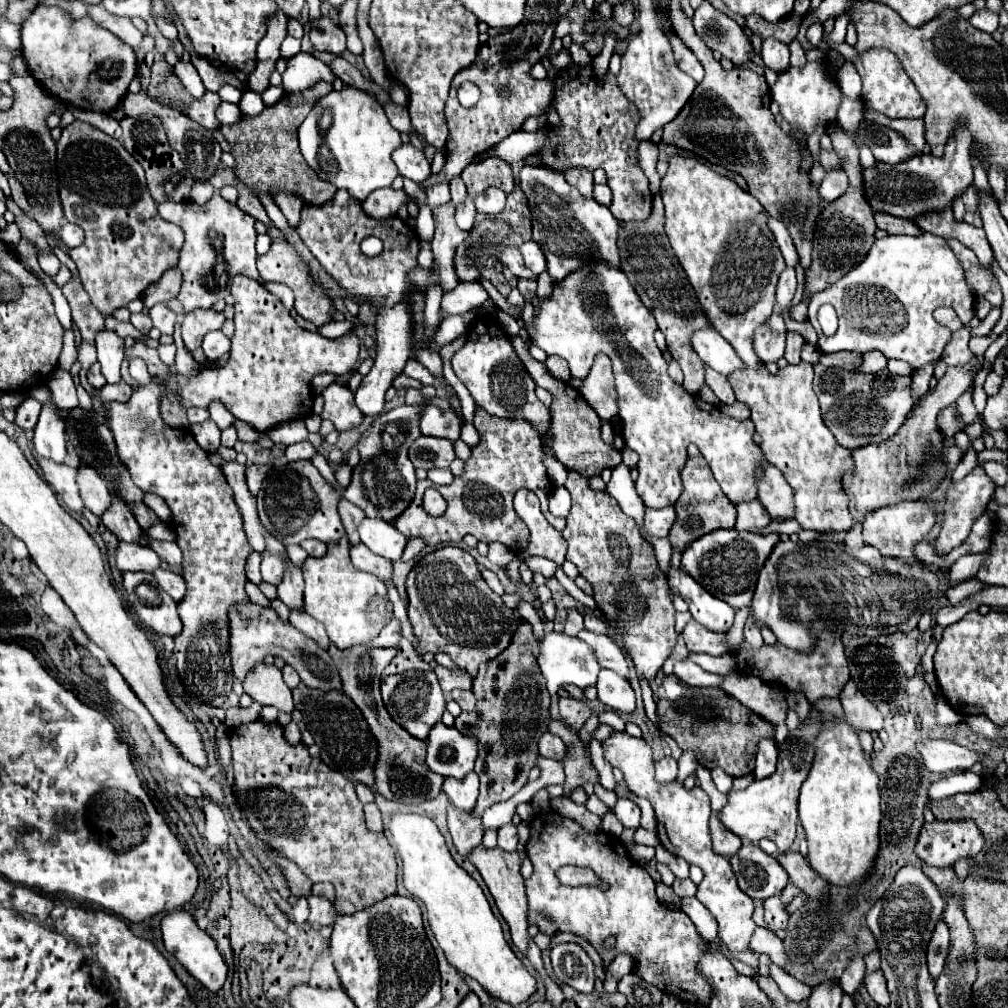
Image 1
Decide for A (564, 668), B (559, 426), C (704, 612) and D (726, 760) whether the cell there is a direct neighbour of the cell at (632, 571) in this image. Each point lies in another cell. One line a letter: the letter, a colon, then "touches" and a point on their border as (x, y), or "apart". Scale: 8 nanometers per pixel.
A: apart
B: touches (578, 472)
C: touches (667, 583)
D: touches (655, 675)

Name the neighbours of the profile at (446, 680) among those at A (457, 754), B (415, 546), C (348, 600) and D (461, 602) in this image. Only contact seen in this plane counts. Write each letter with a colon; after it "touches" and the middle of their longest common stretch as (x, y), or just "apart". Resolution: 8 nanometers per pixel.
A: apart
B: apart
C: apart
D: touches (466, 671)

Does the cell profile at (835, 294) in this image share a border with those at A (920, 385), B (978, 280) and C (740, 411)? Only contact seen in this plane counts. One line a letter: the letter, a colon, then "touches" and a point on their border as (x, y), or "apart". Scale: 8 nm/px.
A: touches (924, 365)
B: touches (962, 268)
C: apart

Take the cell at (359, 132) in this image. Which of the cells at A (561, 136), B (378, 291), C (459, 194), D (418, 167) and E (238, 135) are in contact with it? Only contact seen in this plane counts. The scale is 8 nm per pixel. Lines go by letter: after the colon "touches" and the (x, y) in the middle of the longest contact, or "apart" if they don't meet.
A: apart
B: touches (350, 194)
C: apart
D: touches (394, 161)
E: touches (299, 144)

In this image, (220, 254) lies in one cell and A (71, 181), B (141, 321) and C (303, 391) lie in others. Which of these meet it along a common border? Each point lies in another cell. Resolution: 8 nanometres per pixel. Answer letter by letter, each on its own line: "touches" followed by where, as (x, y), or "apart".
A: touches (178, 227)
B: apart
C: touches (237, 275)

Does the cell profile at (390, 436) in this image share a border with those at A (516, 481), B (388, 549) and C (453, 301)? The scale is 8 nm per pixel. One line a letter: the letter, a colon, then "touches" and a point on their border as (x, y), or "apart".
A: touches (408, 504)
B: touches (381, 518)
C: apart

